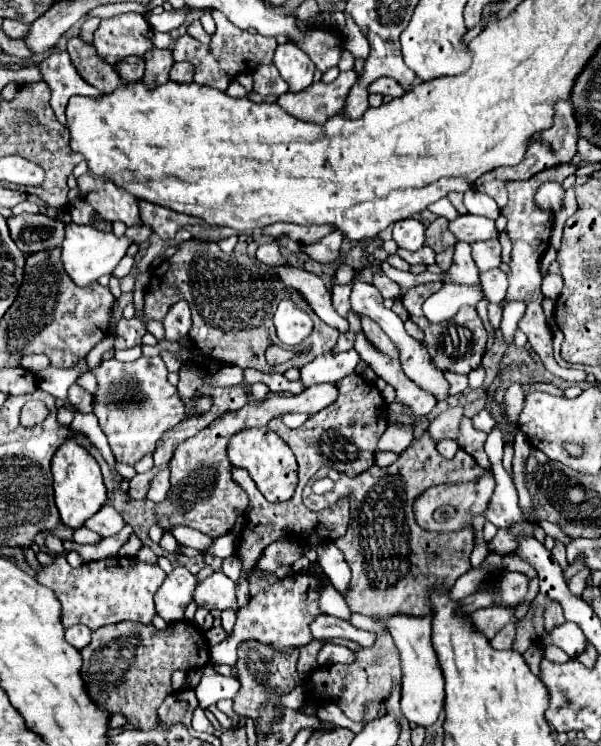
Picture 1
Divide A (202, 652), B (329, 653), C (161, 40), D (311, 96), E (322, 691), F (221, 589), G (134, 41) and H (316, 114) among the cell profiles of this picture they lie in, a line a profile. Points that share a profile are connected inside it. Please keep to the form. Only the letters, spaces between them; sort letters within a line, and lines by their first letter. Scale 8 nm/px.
A
B
C
D H
E
F
G

